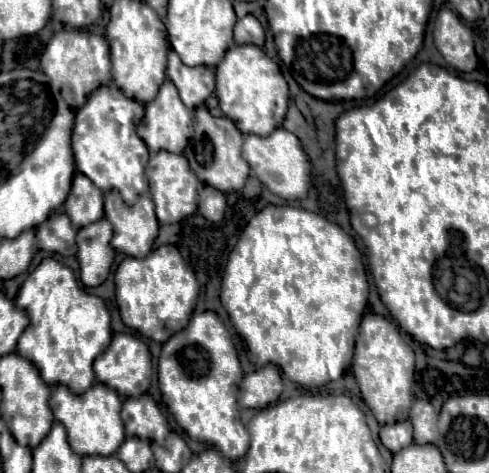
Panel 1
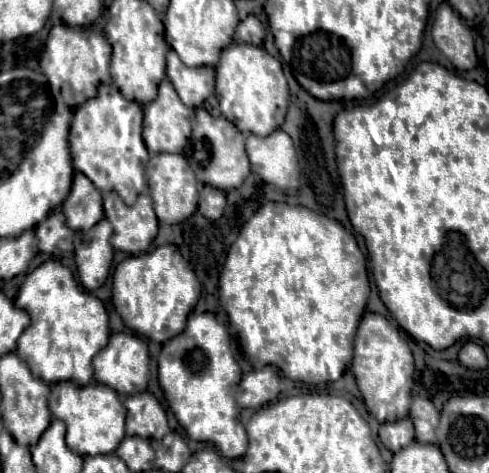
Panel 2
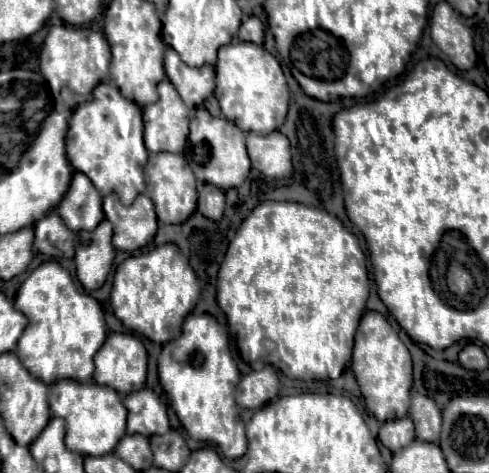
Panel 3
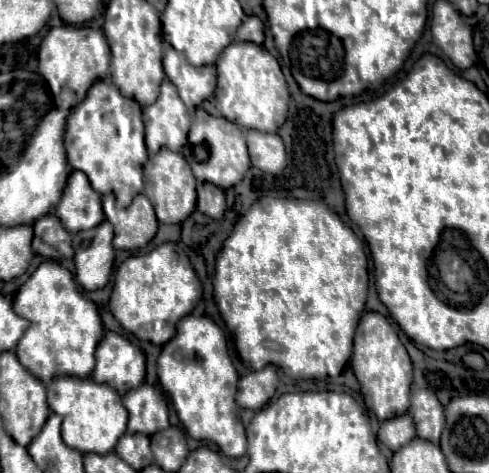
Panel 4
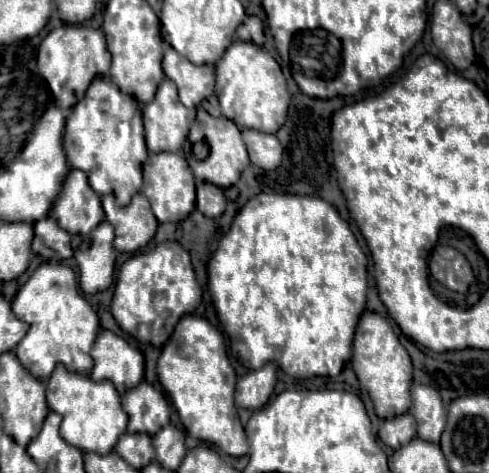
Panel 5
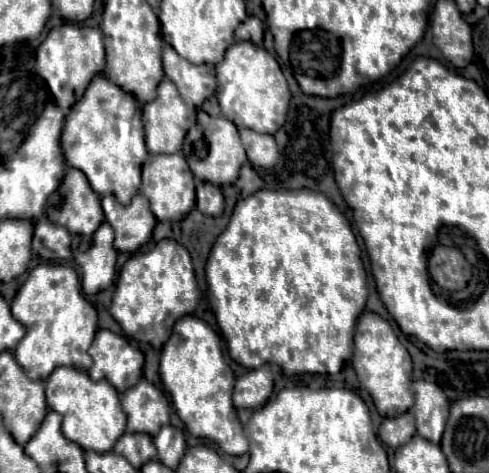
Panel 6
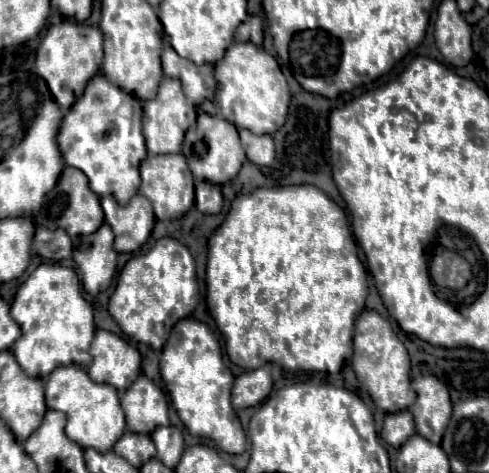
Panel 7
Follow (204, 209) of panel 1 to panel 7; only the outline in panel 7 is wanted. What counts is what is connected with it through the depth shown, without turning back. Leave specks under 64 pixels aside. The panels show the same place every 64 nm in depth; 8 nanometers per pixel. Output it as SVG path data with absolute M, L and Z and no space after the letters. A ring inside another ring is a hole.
M196 182L196 208L206 214L218 214L222 210L220 186L208 182Z

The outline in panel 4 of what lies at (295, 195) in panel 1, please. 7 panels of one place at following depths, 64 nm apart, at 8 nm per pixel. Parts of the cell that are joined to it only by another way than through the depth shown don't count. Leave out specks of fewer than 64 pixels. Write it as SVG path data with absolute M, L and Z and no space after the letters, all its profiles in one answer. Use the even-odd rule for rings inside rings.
M246 130L246 142L252 166L268 174L278 174L286 166L286 150L278 134Z

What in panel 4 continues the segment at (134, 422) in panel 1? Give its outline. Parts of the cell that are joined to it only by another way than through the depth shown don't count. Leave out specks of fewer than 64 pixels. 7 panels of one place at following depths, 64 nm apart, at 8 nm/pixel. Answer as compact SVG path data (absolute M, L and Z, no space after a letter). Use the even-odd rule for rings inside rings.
M142 384L136 392L128 392L122 398L124 408L128 410L128 432L140 432L152 436L158 430L170 426L168 422L168 402L160 390L150 384Z

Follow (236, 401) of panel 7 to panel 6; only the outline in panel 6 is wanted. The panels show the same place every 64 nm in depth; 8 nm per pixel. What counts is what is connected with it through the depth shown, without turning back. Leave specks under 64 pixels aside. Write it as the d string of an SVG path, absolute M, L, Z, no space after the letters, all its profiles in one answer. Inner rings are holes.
M268 366L250 370L236 380L232 402L236 408L260 408L272 394L274 382Z

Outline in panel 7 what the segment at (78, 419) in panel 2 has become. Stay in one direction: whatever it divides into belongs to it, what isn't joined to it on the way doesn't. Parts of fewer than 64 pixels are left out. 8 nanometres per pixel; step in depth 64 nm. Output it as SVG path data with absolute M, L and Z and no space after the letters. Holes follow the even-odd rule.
M70 364L58 366L46 380L46 404L52 410L60 410L68 416L66 436L80 444L82 448L96 448L98 452L108 452L116 440L126 430L124 412L118 402L116 388L108 384L96 384L90 380L84 366Z

